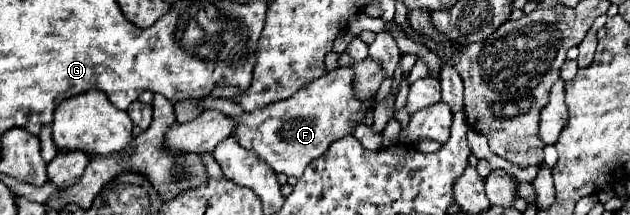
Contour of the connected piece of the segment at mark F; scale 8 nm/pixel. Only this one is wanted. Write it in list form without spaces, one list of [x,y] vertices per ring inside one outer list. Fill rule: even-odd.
[[[340,67],[336,71],[328,71],[326,77],[302,87],[292,97],[264,109],[244,111],[238,103],[216,97],[202,99],[200,105],[204,111],[218,109],[228,117],[234,117],[238,121],[238,133],[234,133],[234,137],[240,139],[244,149],[252,149],[258,157],[266,159],[276,173],[302,177],[304,169],[322,157],[334,141],[352,135],[354,129],[364,123],[366,113],[374,109],[374,97],[360,99],[354,93],[354,69]]]

